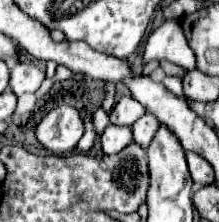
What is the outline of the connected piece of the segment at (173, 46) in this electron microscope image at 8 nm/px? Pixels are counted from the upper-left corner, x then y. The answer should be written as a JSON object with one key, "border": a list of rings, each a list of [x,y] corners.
{"border":[[[178,20],[164,22],[150,34],[144,50],[144,62],[150,60],[170,60],[188,72],[196,68],[196,56],[190,50]]]}

